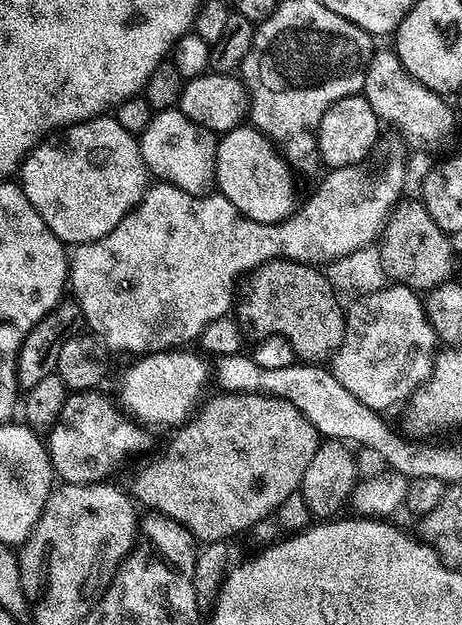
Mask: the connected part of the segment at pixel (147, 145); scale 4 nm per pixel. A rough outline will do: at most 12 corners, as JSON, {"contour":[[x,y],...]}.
{"contour":[[179,109],[139,136],[150,176],[192,195],[217,178],[218,136]]}

